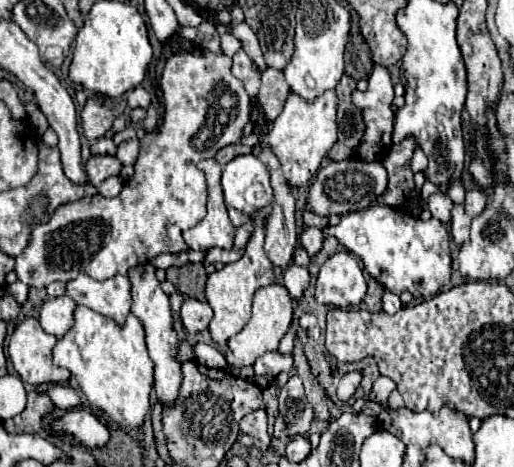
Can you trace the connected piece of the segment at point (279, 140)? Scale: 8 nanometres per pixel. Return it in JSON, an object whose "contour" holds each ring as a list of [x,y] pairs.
{"contour":[[[336,89],[324,91],[318,99],[310,101],[310,103],[306,103],[306,99],[302,99],[300,95],[290,93],[286,99],[286,105],[284,105],[284,111],[270,125],[270,133],[266,137],[268,145],[272,147],[274,155],[278,157],[282,171],[292,187],[306,185],[318,171],[320,161],[326,157],[330,147],[336,143],[336,131],[338,131],[336,111],[338,111]]]}

